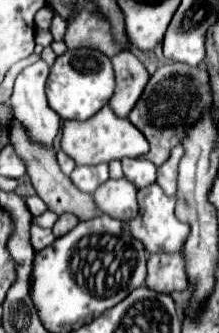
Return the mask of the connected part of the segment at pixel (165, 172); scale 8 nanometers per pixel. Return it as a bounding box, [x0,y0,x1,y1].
[157,146,183,196]

